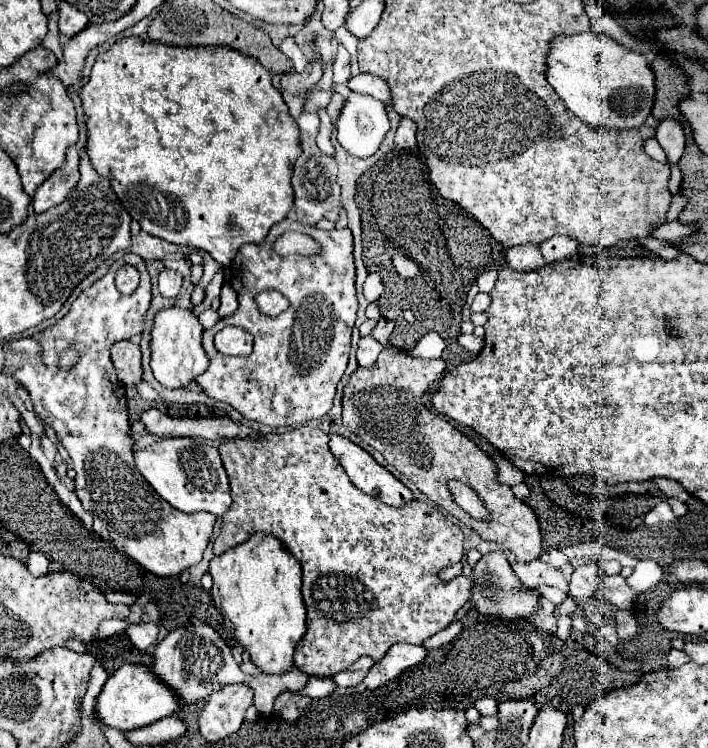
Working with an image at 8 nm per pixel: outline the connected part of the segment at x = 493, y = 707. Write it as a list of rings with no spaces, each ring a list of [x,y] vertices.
[[[480,698],[474,708],[482,714],[482,716],[496,716],[498,714],[498,702],[494,698]]]

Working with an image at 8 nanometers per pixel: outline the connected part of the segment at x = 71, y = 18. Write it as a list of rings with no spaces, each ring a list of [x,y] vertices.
[[[68,2],[60,4],[60,8],[58,8],[58,28],[64,36],[68,36],[68,38],[76,36],[78,32],[82,32],[86,28],[86,24],[88,24],[88,18],[80,10],[76,10]]]

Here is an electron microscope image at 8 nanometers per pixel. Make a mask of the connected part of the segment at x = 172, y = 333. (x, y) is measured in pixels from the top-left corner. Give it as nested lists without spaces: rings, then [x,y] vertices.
[[[166,308],[156,314],[154,318],[154,328],[150,332],[152,336],[152,372],[154,378],[166,386],[168,390],[178,390],[178,388],[188,388],[196,376],[204,374],[208,370],[208,354],[202,348],[202,332],[204,328],[200,326],[198,318],[186,310],[186,308]]]

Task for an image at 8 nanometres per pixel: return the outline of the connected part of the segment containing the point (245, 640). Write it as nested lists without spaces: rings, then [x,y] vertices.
[[[254,534],[248,542],[214,556],[210,560],[210,574],[214,586],[210,590],[212,600],[222,614],[226,626],[232,630],[236,640],[248,650],[250,660],[264,674],[284,674],[294,668],[294,652],[300,638],[306,634],[306,606],[302,598],[302,570],[292,554],[288,554],[282,542],[274,536]]]

